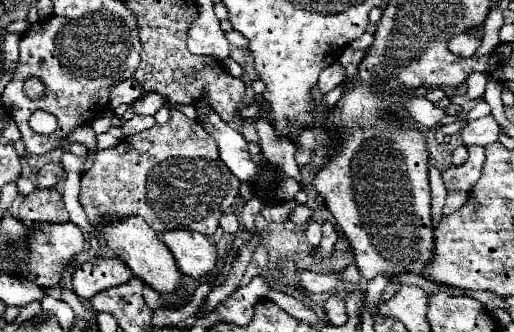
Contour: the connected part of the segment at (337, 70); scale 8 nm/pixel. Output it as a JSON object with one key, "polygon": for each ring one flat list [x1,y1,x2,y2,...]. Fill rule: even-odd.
{"polygon":[[334,62,332,66,328,66,328,68,324,68,320,72,320,80,318,80,316,88,318,88,318,92,326,94,326,92,330,92,332,88,336,88,342,82,344,82,344,66]]}

